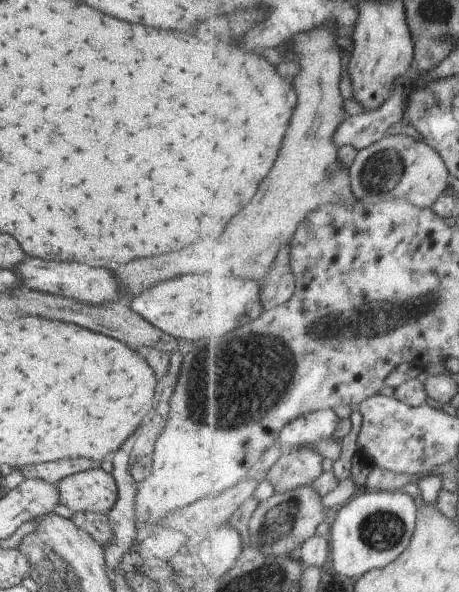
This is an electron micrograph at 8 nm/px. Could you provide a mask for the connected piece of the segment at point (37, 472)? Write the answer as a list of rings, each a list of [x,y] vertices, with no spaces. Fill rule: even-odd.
[[[66,458],[20,467],[17,470],[20,470],[25,479],[39,479],[55,487],[58,484],[58,480],[61,480],[64,476],[73,475],[85,469],[93,469],[97,466],[99,466],[99,463],[88,461],[87,459]]]

